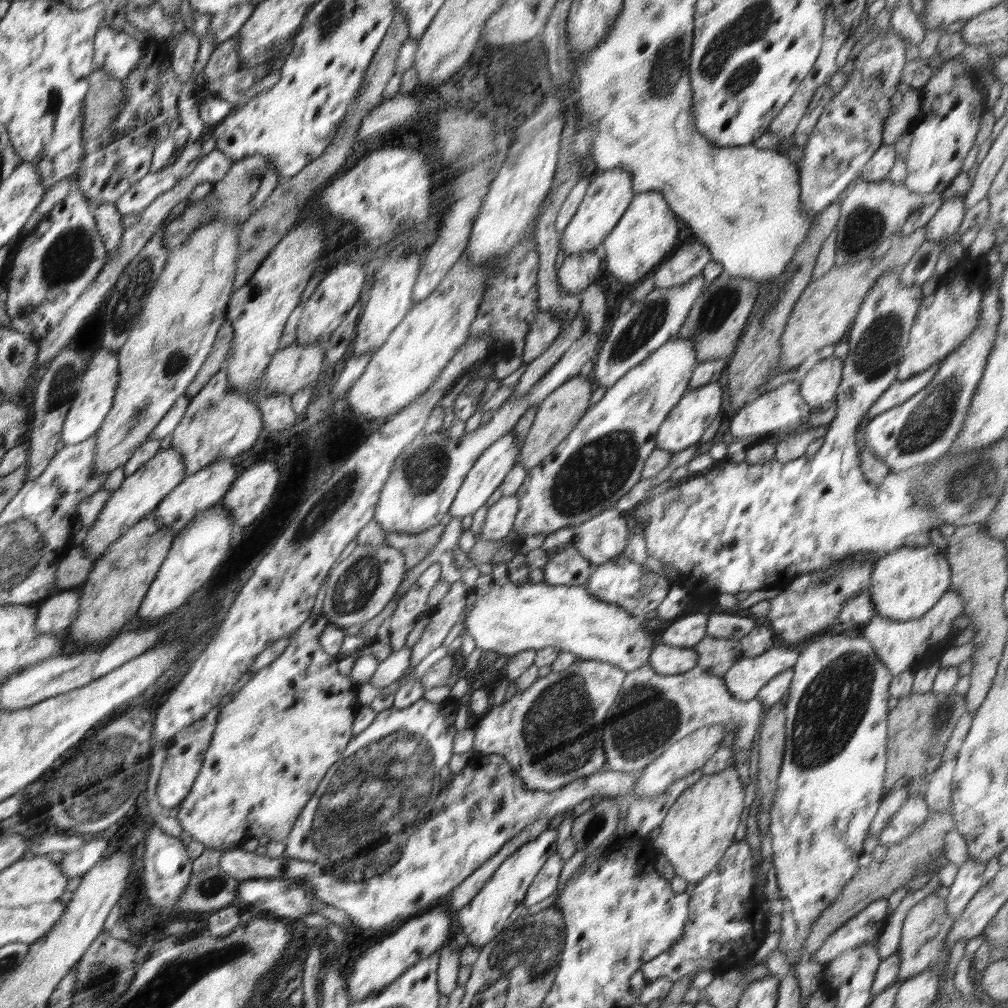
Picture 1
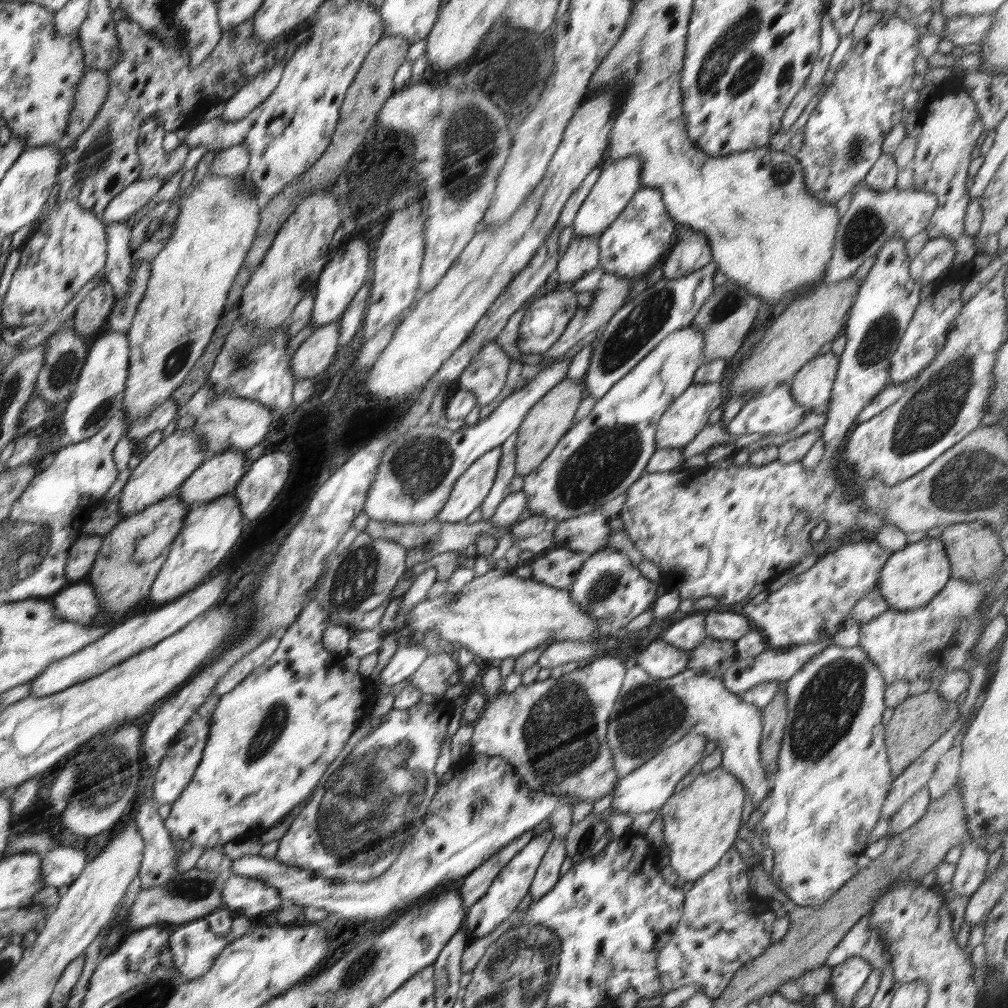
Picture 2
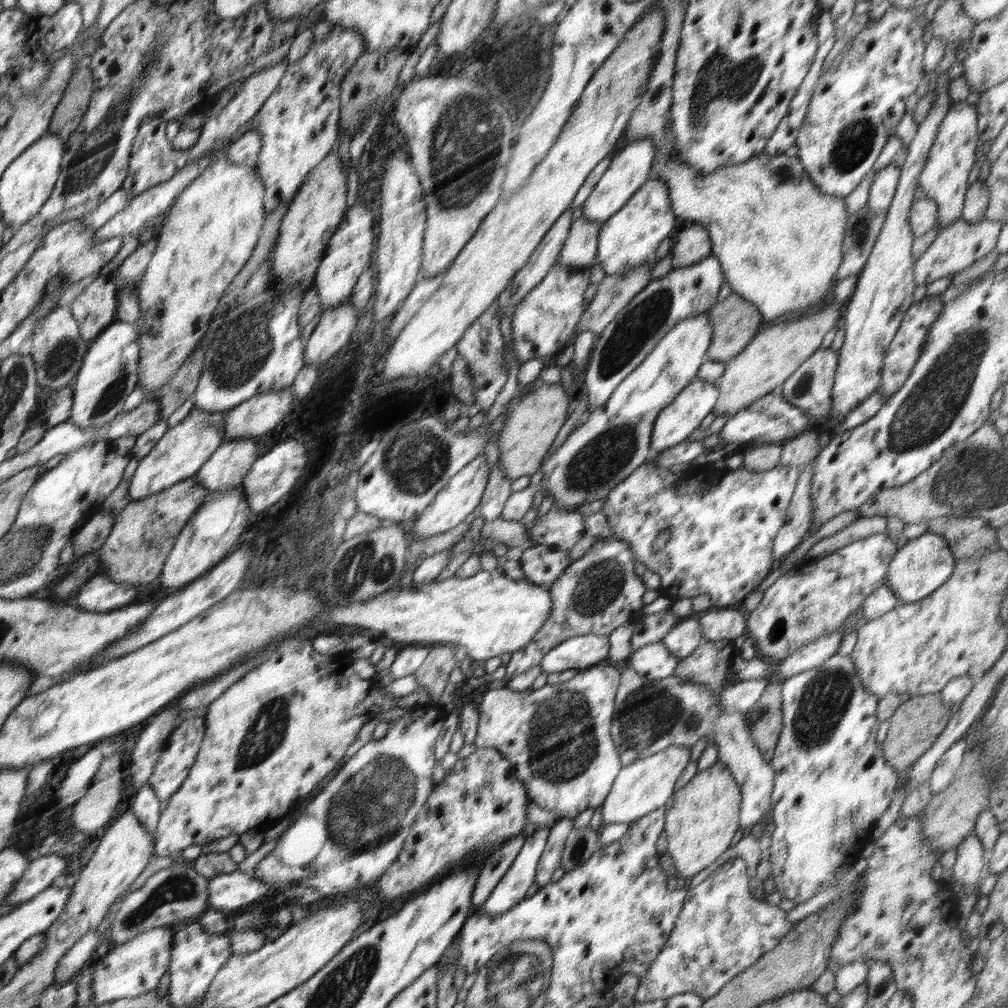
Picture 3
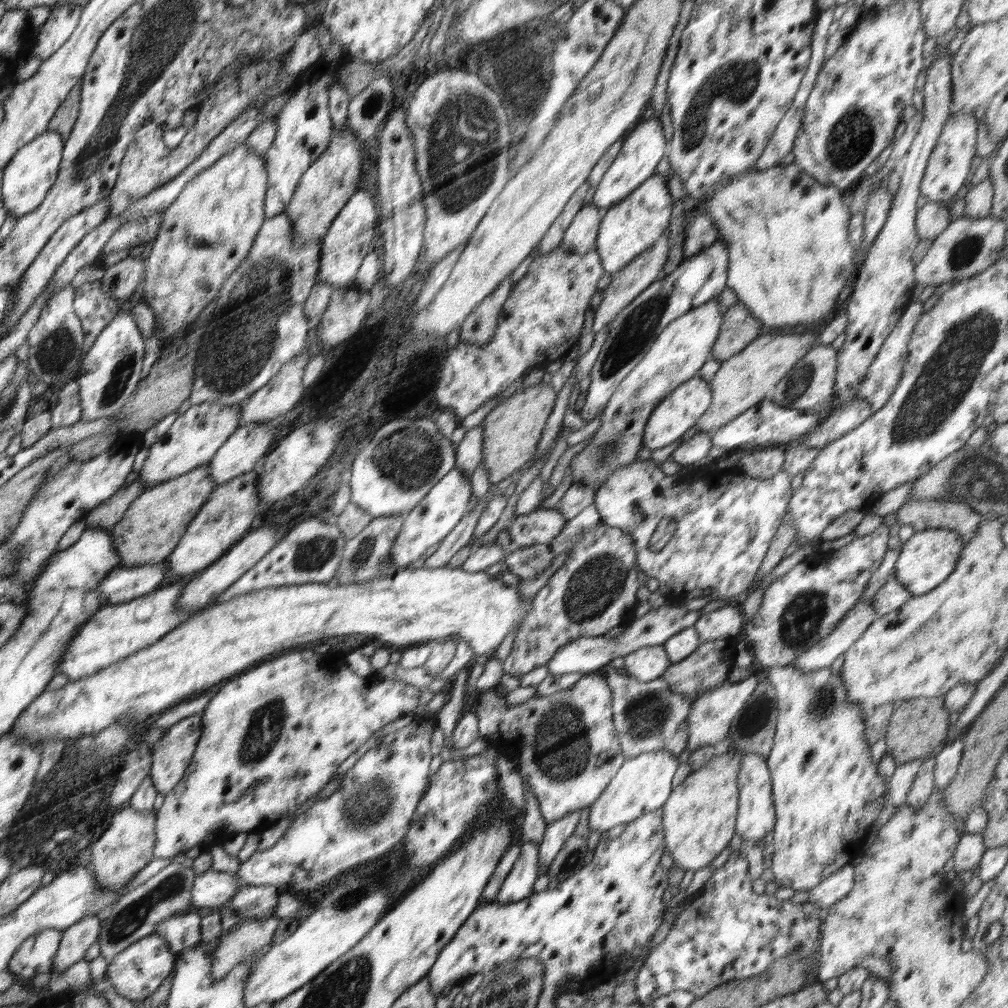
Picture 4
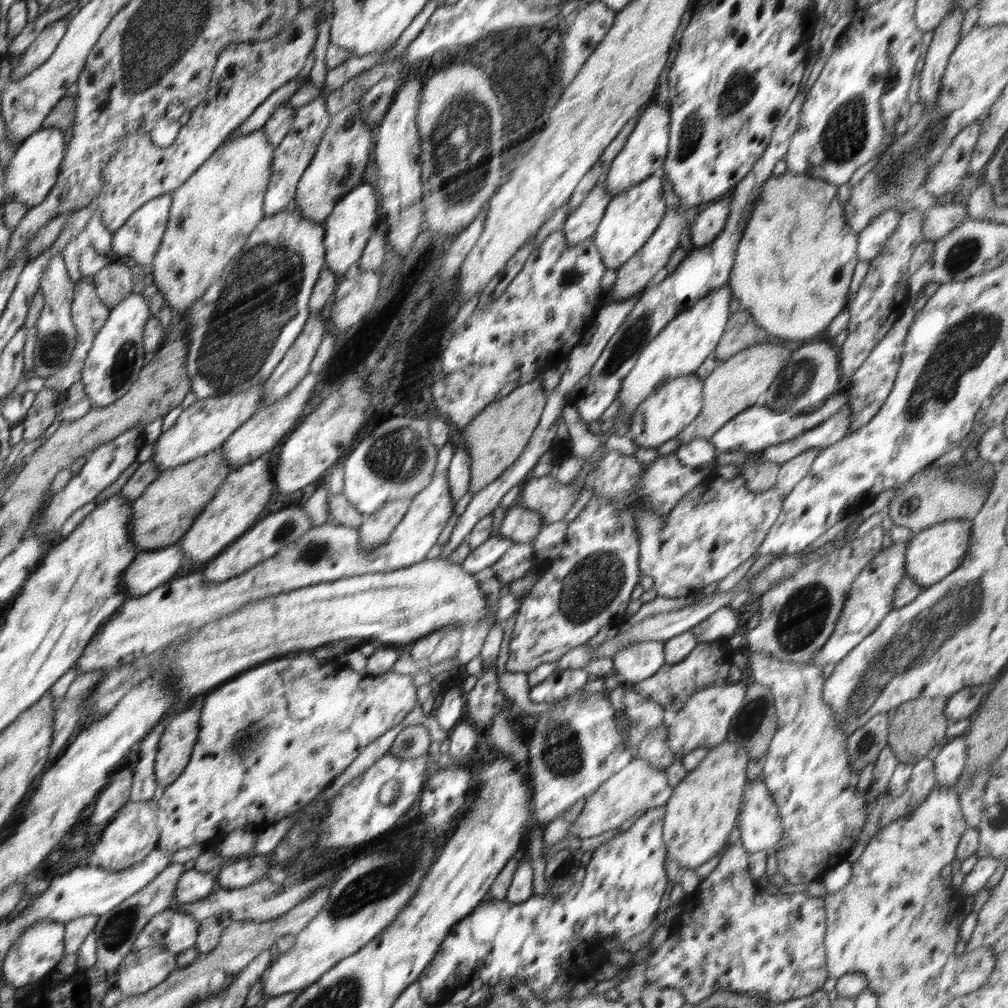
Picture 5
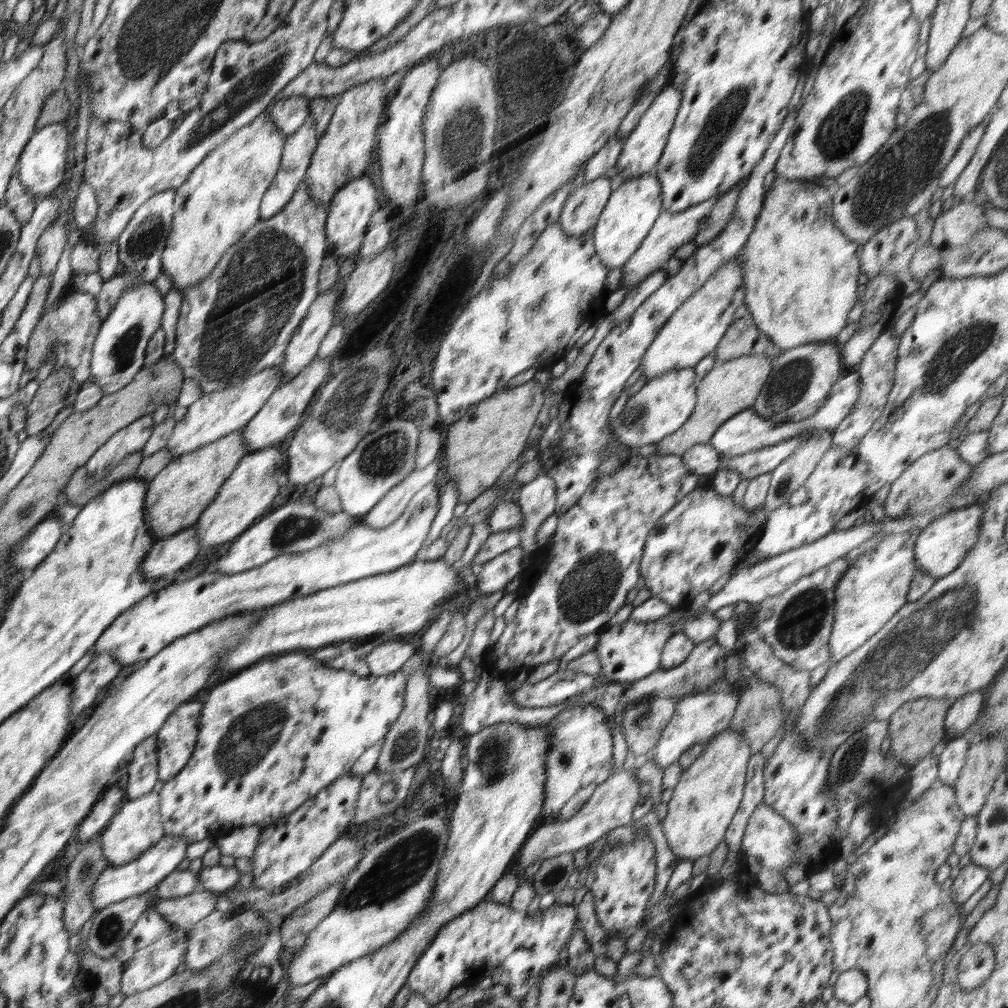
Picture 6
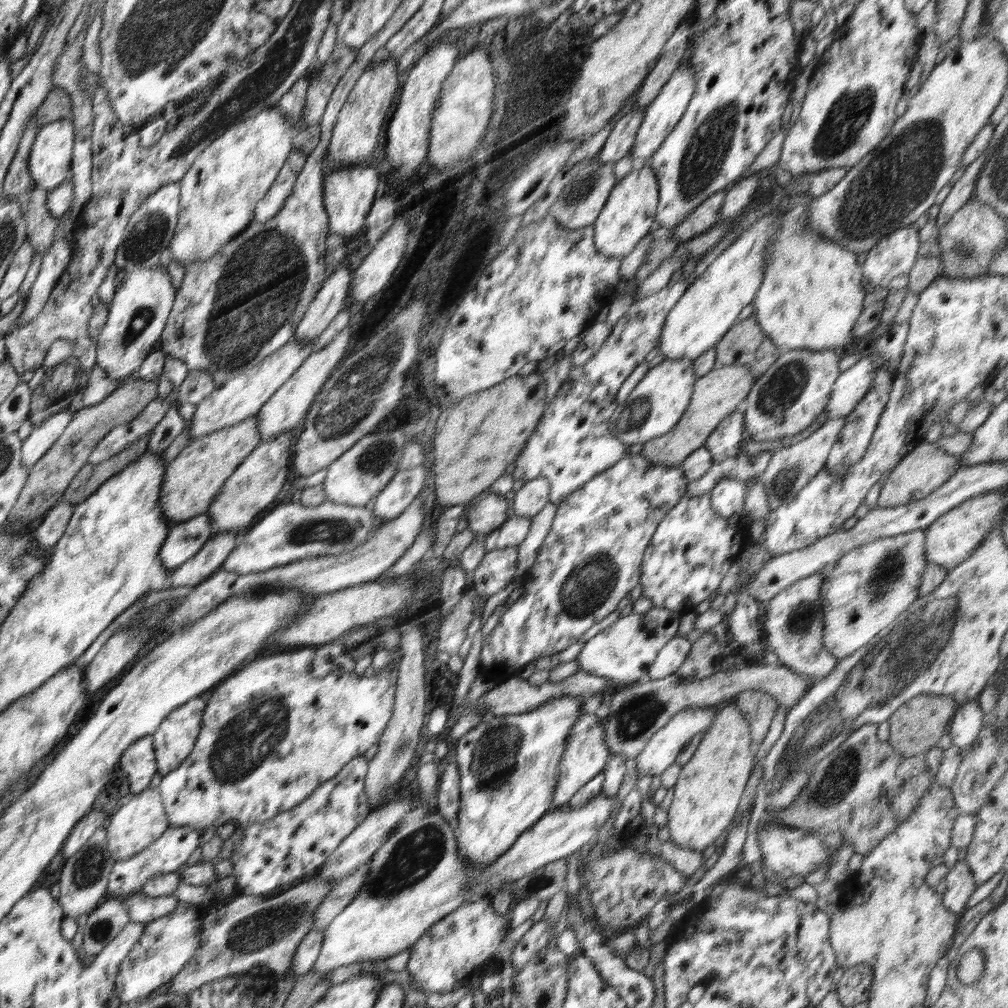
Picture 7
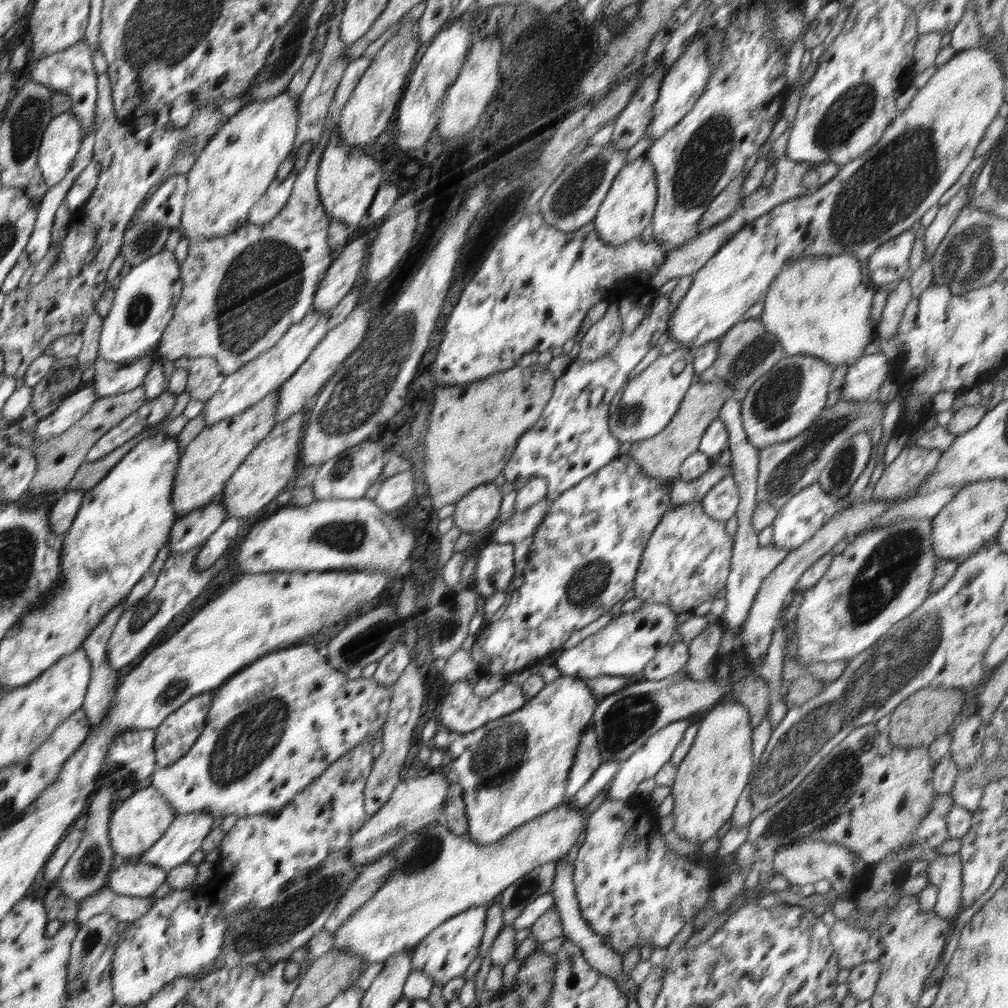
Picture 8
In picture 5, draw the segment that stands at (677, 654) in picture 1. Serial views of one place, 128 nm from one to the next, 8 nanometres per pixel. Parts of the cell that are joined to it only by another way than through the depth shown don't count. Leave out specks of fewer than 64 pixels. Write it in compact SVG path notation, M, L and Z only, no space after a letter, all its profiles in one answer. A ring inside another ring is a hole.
M664 641L634 642L619 650L608 664L625 682L636 684L648 680L666 665Z

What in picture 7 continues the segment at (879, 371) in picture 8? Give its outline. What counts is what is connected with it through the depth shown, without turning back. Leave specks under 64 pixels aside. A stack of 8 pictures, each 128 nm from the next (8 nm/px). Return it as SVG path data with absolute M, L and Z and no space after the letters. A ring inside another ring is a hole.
M867 355L852 367L842 371L833 384L834 391L824 410L828 412L828 419L848 416L871 389L874 375L873 360Z

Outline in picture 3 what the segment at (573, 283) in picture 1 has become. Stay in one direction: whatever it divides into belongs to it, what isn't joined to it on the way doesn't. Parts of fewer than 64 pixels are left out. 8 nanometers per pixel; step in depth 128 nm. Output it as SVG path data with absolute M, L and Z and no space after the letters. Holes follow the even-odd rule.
M581 218L572 223L559 255L560 265L577 271L595 262L601 225Z

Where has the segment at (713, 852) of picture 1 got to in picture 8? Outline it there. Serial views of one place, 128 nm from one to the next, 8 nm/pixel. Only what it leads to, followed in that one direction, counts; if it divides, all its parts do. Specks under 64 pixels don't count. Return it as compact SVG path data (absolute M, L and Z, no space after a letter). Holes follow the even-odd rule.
M722 702L710 708L700 720L700 728L698 728L696 738L689 748L688 754L677 766L674 783L670 786L672 797L674 797L672 814L675 825L673 830L688 842L702 844L711 836L715 836L720 827L733 815L738 799L748 785L753 772L754 757L752 752L753 730L746 709L744 705L739 703L723 704Z

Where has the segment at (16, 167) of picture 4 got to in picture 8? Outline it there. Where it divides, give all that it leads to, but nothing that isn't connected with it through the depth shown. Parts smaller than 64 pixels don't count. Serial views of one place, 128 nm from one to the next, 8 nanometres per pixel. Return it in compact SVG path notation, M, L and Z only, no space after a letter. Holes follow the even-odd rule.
M71 110L53 117L45 128L39 146L38 168L48 189L61 183L72 169L82 137L83 125Z

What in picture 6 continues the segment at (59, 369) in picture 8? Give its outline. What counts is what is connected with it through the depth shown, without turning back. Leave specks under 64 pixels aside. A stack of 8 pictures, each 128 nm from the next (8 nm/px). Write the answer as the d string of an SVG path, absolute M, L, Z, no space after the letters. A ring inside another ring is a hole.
M58 369L48 375L41 383L33 396L30 403L27 404L26 424L24 430L28 435L34 436L41 433L47 426L52 424L52 420L56 416L60 416L60 412L67 412L68 406L64 405L64 400L68 400L68 388L72 388L73 376L68 372L63 372Z

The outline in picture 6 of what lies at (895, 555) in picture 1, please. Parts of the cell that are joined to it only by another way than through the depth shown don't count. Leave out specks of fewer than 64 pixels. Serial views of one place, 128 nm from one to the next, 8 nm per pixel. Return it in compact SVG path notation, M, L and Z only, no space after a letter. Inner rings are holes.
M972 503L970 506L936 517L926 528L921 529L914 547L917 568L935 579L942 578L958 568L977 541L982 513L982 504Z

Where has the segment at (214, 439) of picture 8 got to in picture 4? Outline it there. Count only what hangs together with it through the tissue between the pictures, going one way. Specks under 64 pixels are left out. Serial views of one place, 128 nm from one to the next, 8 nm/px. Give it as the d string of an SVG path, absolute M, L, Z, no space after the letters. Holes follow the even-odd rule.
M207 464L194 467L175 479L146 487L111 532L121 560L119 566L140 567L164 562L215 487Z

